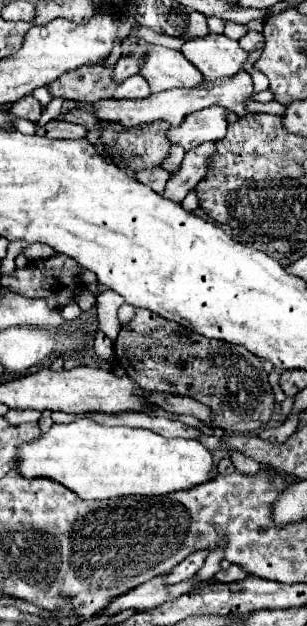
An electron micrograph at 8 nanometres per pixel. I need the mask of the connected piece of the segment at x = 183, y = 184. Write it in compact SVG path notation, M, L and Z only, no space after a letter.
M205 142L185 152L181 170L169 178L163 196L173 202L181 202L187 196L187 192L193 190L197 182L207 174L207 168L209 168L207 164L209 164L209 158L215 156L215 150L217 150L215 142Z

